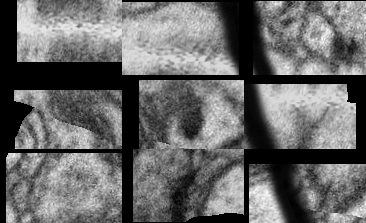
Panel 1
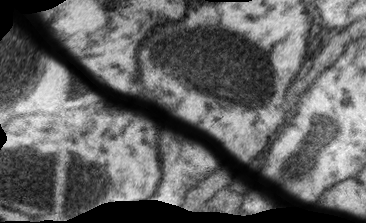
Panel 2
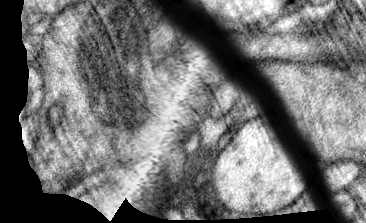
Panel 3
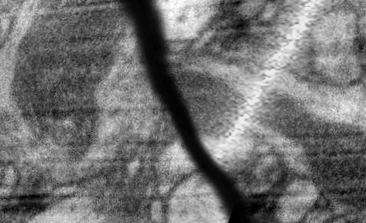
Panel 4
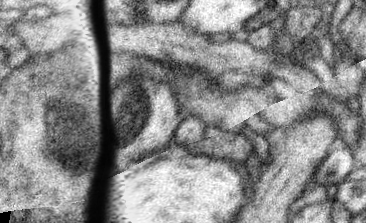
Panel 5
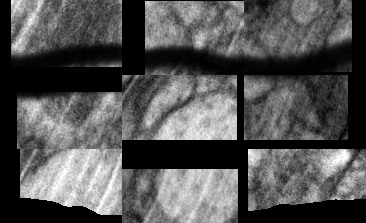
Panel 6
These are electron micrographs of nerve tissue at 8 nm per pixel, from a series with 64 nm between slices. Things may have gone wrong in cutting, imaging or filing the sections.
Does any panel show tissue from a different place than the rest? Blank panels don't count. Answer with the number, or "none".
2

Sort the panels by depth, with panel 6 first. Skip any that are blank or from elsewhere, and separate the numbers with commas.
6, 4, 3, 1, 5

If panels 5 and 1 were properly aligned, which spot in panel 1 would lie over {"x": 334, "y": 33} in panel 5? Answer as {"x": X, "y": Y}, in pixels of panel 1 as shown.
{"x": 305, "y": 7}

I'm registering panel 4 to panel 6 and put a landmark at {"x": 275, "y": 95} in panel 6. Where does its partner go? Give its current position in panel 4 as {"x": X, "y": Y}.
{"x": 270, "y": 153}

